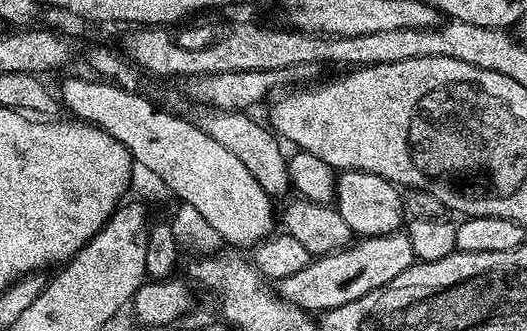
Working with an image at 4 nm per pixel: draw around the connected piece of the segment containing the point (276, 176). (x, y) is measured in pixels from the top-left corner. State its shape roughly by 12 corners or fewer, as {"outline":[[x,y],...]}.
{"outline":[[195,105],[191,123],[225,145],[267,195],[292,190],[270,126],[242,111]]}

